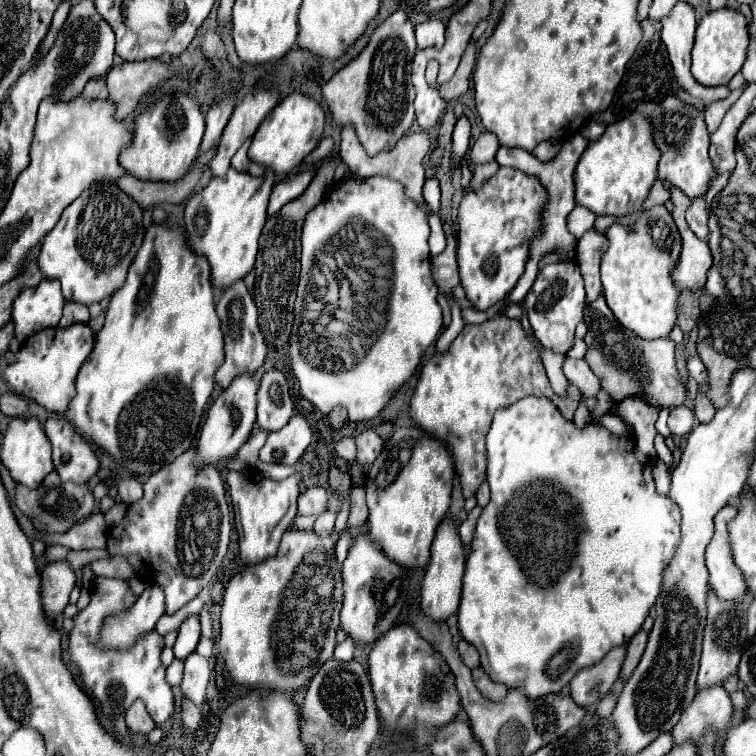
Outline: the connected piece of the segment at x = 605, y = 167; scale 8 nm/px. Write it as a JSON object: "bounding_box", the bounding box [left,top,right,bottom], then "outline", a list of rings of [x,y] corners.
{"bounding_box":[575,114,659,216],"outline":[[[631,114],[607,126],[603,136],[591,142],[575,168],[575,202],[593,210],[595,214],[627,216],[641,210],[653,180],[657,178],[659,152],[653,144],[653,130],[649,118]]]}

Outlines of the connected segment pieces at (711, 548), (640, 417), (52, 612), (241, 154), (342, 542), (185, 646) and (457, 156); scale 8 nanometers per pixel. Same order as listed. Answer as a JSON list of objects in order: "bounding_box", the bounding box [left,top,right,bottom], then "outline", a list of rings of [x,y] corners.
[{"bounding_box":[707,506,745,602],"outline":[[[725,506],[715,516],[715,536],[707,546],[707,570],[709,570],[709,584],[723,600],[741,602],[745,596],[745,580],[741,570],[737,568],[729,544],[729,530],[727,522],[737,516],[737,506]]]},{"bounding_box":[611,398,659,460],"outline":[[[629,398],[629,400],[621,400],[619,404],[615,404],[611,412],[619,414],[621,418],[625,418],[627,422],[633,424],[637,448],[647,458],[655,460],[657,454],[655,454],[655,448],[653,448],[653,438],[657,436],[655,420],[657,420],[659,408],[649,408],[649,404],[645,404],[643,398]]]},{"bounding_box":[41,562,75,620],"outline":[[[53,562],[45,566],[41,572],[41,602],[47,620],[55,620],[65,610],[75,582],[75,572],[67,566],[67,562]]]},{"bounding_box":[231,142,251,172],"outline":[[[245,142],[245,144],[239,148],[239,152],[233,156],[231,166],[233,166],[235,170],[241,170],[241,172],[247,172],[247,170],[249,170],[251,160],[249,160],[249,156],[247,156],[247,148],[249,148],[249,142]]]},{"bounding_box":[337,530,351,564],"outline":[[[347,530],[347,532],[341,534],[339,540],[337,540],[337,562],[339,562],[339,564],[343,564],[345,556],[347,556],[347,550],[349,550],[349,544],[351,544],[351,534],[349,534],[349,530]]]},{"bounding_box":[173,616,201,660],"outline":[[[189,616],[179,628],[179,636],[177,636],[177,642],[173,646],[175,658],[185,660],[191,652],[195,652],[195,648],[199,644],[199,638],[201,638],[199,616]]]},{"bounding_box":[451,116,471,162],"outline":[[[461,116],[455,124],[455,132],[453,132],[453,158],[451,162],[459,162],[463,160],[467,148],[469,148],[469,134],[471,134],[471,122],[467,116]]]}]

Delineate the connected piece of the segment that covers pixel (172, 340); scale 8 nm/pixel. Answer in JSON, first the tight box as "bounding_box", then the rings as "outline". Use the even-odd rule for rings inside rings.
{"bounding_box":[67,226,223,476],"outline":[[[157,226],[155,230],[145,232],[143,246],[129,268],[125,284],[111,296],[105,324],[95,336],[95,346],[77,374],[77,394],[69,402],[67,416],[81,434],[87,434],[87,438],[113,456],[119,466],[137,476],[149,476],[193,446],[203,410],[215,386],[215,372],[223,358],[223,336],[215,314],[215,296],[207,258],[197,256],[187,248],[183,230]],[[137,424],[145,424],[149,428],[149,438],[145,440],[143,450],[135,450]]]}

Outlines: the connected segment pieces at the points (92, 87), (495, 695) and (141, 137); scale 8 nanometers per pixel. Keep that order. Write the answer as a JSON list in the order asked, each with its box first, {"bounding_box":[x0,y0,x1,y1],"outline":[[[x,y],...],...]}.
[{"bounding_box":[83,76,107,98],"outline":[[[105,76],[95,78],[95,80],[89,80],[89,82],[85,84],[83,94],[85,94],[87,98],[107,98],[107,84],[105,84]]]},{"bounding_box":[473,668,509,702],"outline":[[[473,668],[473,680],[475,680],[477,688],[483,692],[483,696],[493,702],[505,700],[507,692],[509,692],[509,688],[505,688],[505,684],[497,684],[497,682],[489,680],[489,676],[483,672],[483,668]]]},{"bounding_box":[119,94,205,182],"outline":[[[171,94],[149,106],[135,120],[135,140],[119,156],[119,164],[139,180],[177,182],[197,160],[205,132],[205,116],[197,102],[187,94]]]}]

